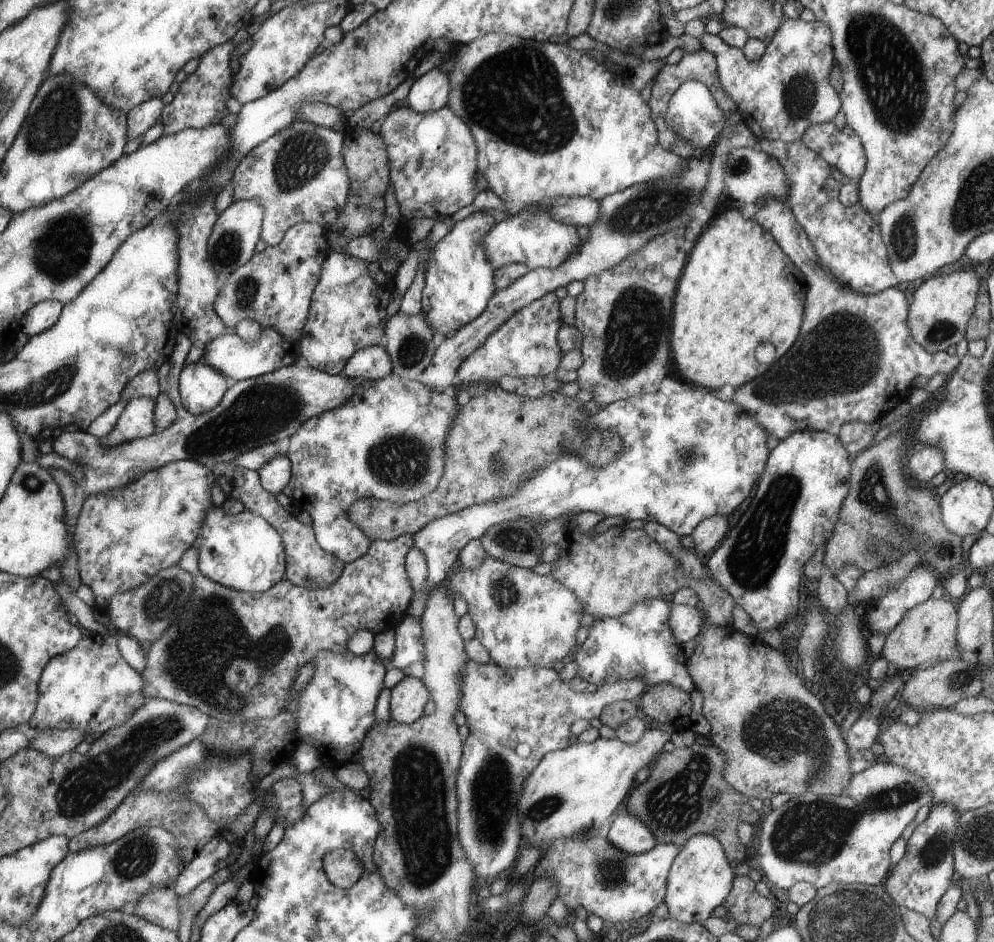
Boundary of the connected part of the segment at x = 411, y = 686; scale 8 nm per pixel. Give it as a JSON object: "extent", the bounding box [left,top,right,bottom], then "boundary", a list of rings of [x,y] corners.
{"extent":[390,676,432,724],"boundary":[[[405,676],[391,690],[390,718],[394,722],[412,724],[424,715],[424,707],[432,696],[420,678]]]}

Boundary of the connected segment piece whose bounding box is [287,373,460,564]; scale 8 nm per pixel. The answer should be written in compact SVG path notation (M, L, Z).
M391 373L389 377L384 379L362 381L362 388L358 390L357 394L354 394L353 398L350 398L350 401L344 402L341 406L336 406L333 410L326 410L326 413L320 414L318 417L310 418L310 421L307 421L297 434L289 438L287 456L292 464L292 477L289 482L292 489L292 498L298 500L298 504L312 517L312 528L316 532L317 542L325 551L336 555L344 564L355 562L368 553L372 540L353 522L351 515L354 502L357 502L360 498L375 497L377 500L408 504L408 502L419 502L426 497L426 494L430 494L432 490L437 490L441 483L442 474L445 473L445 443L456 425L459 409L460 406L452 392L434 392L428 386L418 383L417 380L407 380Z

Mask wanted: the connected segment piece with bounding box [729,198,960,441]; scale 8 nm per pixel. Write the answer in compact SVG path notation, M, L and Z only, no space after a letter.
M770 198L770 201L762 202L752 219L773 235L781 250L793 260L804 279L808 281L804 325L797 343L788 353L775 360L762 377L754 378L736 389L729 401L754 415L770 435L779 441L786 440L790 434L800 430L838 435L846 422L880 421L907 401L914 378L923 376L930 379L936 374L950 374L959 366L960 359L956 355L950 356L946 351L930 354L910 335L909 324L906 324L908 302L900 288L894 287L880 294L866 296L850 290L848 286L842 286L842 283L834 278L834 274L830 274L830 270L824 270L824 266L818 264L818 256L805 228L797 222L786 201Z

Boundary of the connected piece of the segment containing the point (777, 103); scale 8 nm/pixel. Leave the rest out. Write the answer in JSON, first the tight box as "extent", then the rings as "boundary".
{"extent":[700,19,841,143],"boundary":[[[787,19],[774,34],[773,41],[766,44],[764,56],[760,60],[748,61],[741,50],[735,47],[730,47],[725,44],[720,36],[707,34],[700,38],[703,50],[709,51],[717,59],[717,74],[720,79],[722,89],[733,99],[733,102],[737,104],[740,116],[743,117],[743,123],[747,128],[756,136],[757,140],[782,140],[786,143],[792,143],[801,141],[805,134],[808,132],[810,126],[824,124],[824,122],[830,122],[841,110],[841,96],[836,93],[836,90],[830,85],[830,73],[832,68],[836,65],[834,60],[834,52],[832,52],[831,38],[833,35],[830,32],[830,28],[824,24],[824,22],[815,21],[812,23],[806,23],[801,19]]]}

